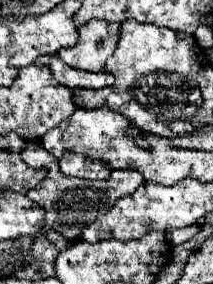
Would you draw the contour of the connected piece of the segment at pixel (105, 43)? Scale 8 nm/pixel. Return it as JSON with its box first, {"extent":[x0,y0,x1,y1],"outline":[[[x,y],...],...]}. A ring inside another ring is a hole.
{"extent":[58,20,120,72],"outline":[[[90,20],[80,28],[80,40],[74,48],[58,50],[58,56],[76,70],[102,72],[104,62],[114,54],[120,38],[120,24]]]}

